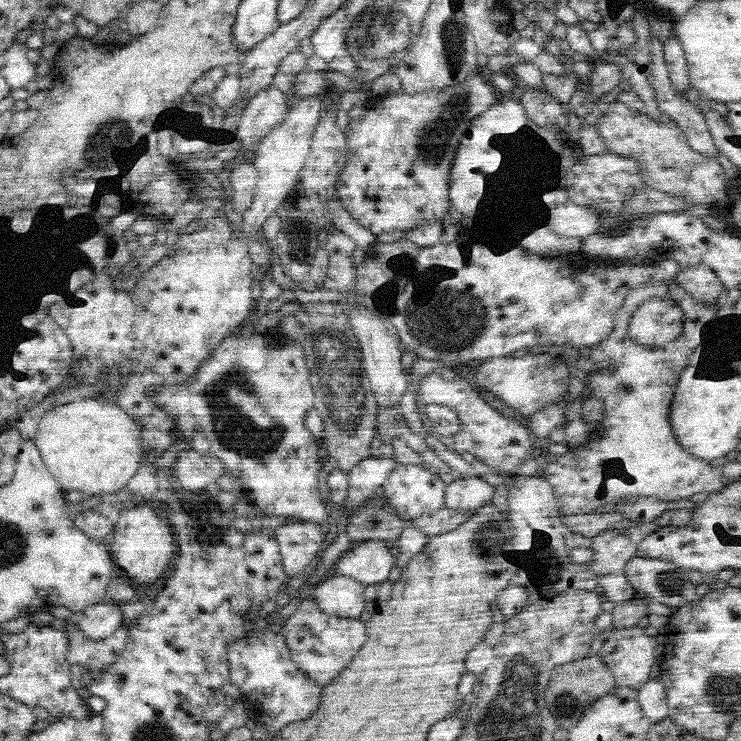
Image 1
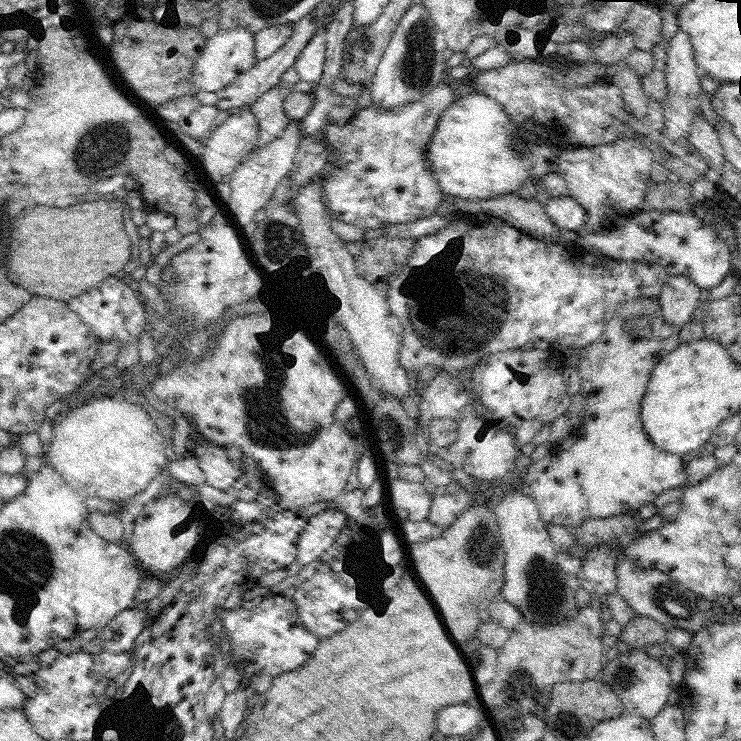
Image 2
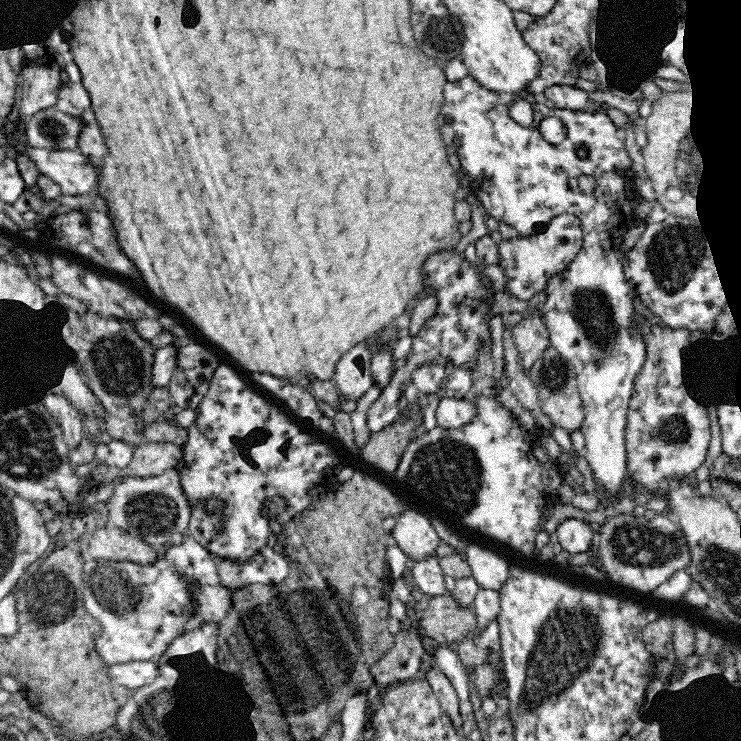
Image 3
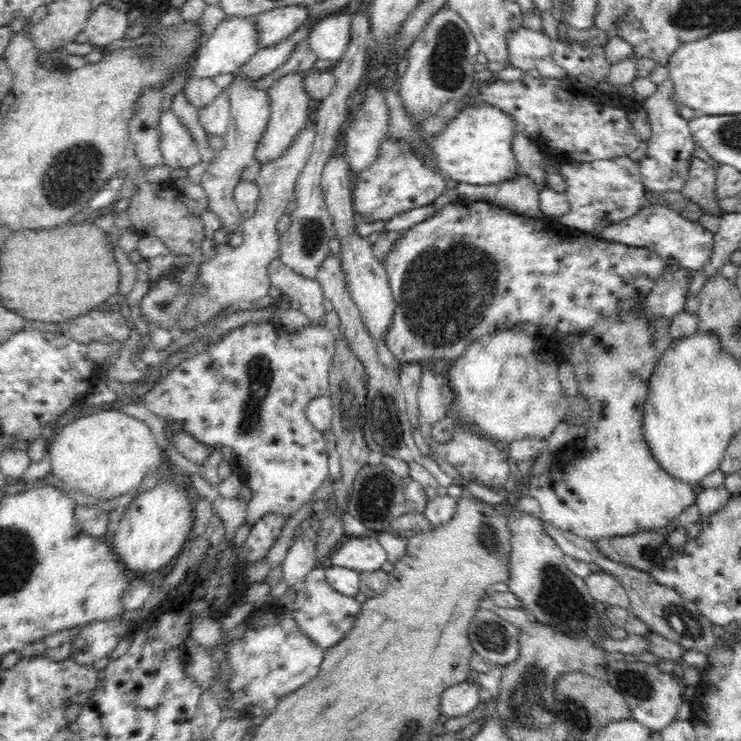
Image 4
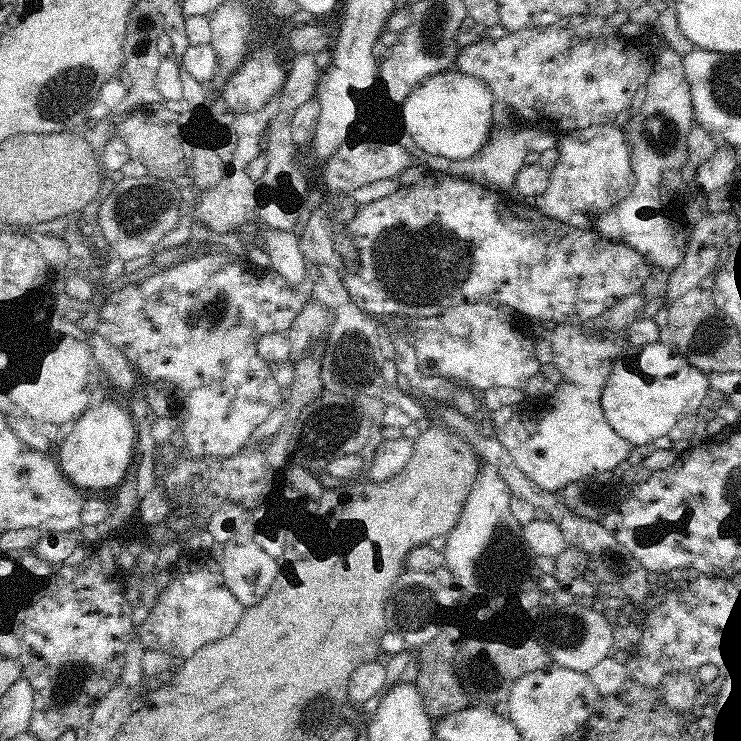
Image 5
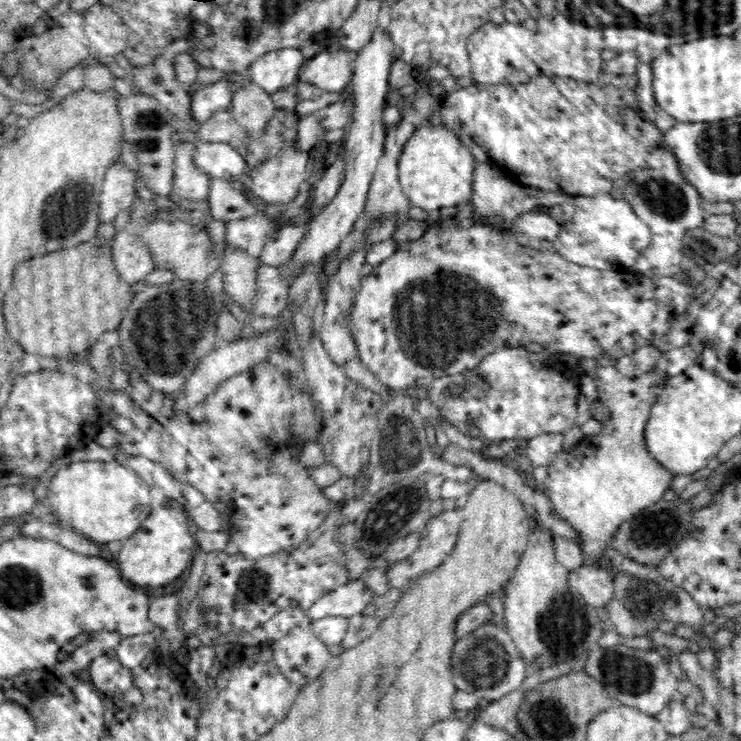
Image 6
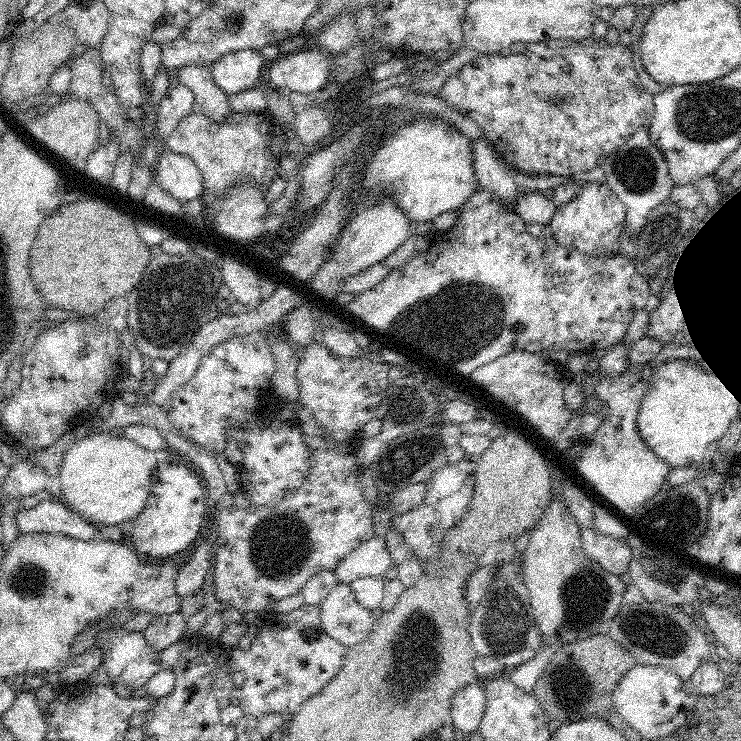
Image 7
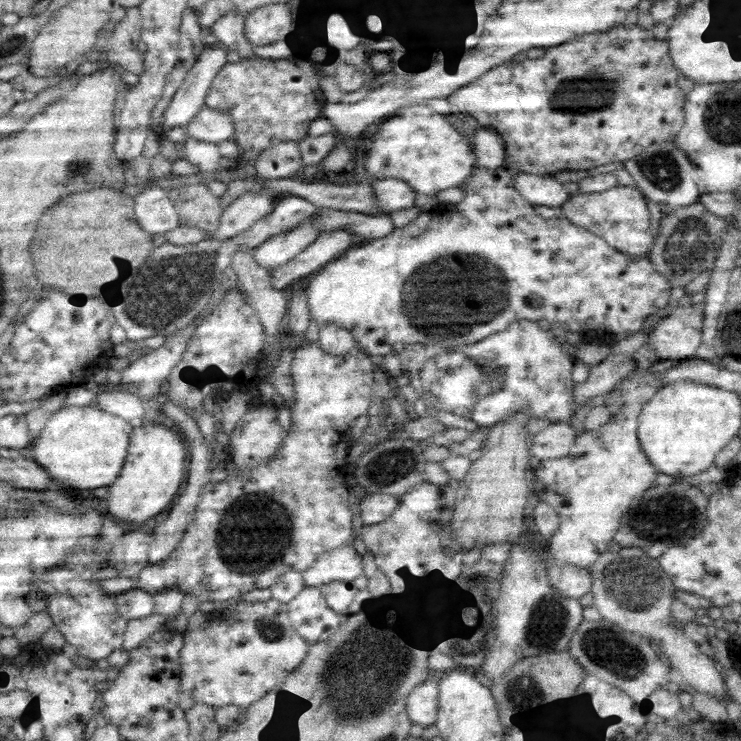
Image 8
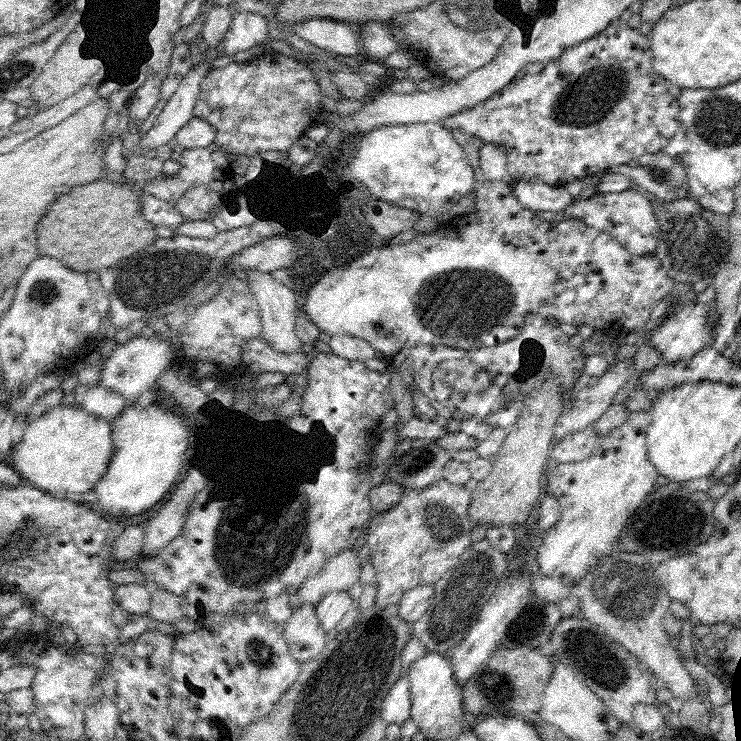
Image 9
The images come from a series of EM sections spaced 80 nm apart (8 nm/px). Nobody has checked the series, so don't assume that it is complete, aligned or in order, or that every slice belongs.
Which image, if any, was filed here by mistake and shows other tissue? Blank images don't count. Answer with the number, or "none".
3

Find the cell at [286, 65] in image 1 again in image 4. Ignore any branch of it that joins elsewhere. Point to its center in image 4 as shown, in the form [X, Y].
[290, 114]

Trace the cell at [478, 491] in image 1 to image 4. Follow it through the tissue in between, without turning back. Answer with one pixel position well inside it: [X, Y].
[438, 511]

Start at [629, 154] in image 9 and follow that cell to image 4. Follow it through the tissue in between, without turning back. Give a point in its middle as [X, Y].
[572, 121]

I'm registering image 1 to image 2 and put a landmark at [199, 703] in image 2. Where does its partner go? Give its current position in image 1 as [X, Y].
[195, 722]

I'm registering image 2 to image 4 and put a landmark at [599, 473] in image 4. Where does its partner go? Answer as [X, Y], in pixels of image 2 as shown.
[590, 455]

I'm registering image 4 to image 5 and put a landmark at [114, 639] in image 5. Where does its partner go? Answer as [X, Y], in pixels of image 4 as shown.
[180, 718]

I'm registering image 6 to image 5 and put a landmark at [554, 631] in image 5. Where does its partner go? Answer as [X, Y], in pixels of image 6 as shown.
[621, 676]

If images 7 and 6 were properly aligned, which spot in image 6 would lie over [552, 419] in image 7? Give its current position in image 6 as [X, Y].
[561, 416]

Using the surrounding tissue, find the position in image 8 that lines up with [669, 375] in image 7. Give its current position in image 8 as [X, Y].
[682, 381]

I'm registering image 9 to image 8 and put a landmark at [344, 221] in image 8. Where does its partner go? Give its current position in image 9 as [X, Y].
[347, 230]

